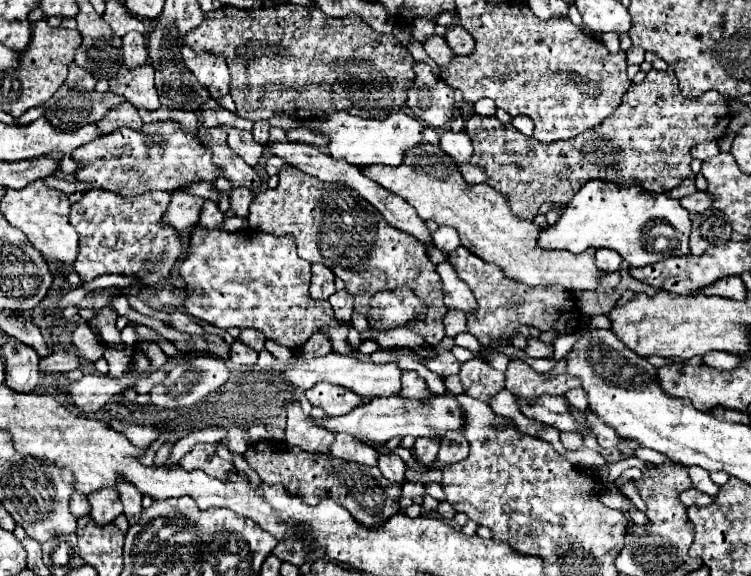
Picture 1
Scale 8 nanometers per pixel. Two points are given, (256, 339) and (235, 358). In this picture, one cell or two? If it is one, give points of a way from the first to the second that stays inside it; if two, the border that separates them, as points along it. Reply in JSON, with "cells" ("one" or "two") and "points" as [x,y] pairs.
{"cells":"two","points":[[238,339],[244,342],[246,346],[249,346],[252,350],[255,350],[258,353]]}

